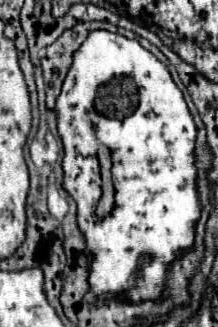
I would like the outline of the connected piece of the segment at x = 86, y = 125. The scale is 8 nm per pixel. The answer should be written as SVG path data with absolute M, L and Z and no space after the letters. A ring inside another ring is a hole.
M95 30L75 52L73 66L63 82L55 110L59 136L63 140L63 189L77 202L77 222L87 238L89 250L95 256L89 276L93 292L119 292L121 298L129 302L161 298L169 262L181 250L193 246L193 224L201 214L195 190L197 170L193 158L197 132L183 94L175 86L169 68L137 40L129 40L107 30ZM101 144L111 150L113 158L111 178L115 188L115 206L107 216L97 218L95 210L103 196L97 158ZM141 254L149 254L153 258L141 268L141 276L137 278L135 266L139 264Z

